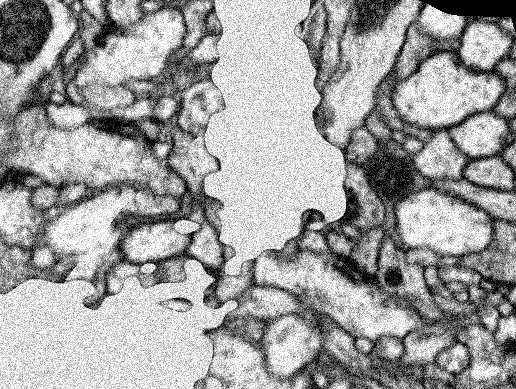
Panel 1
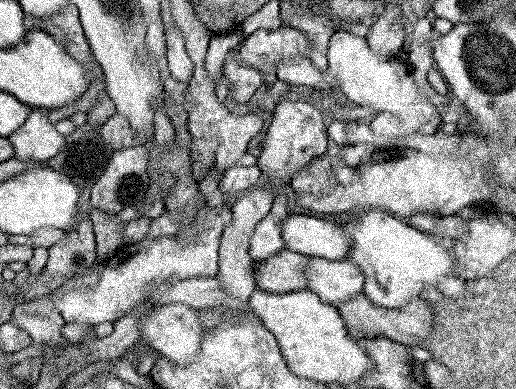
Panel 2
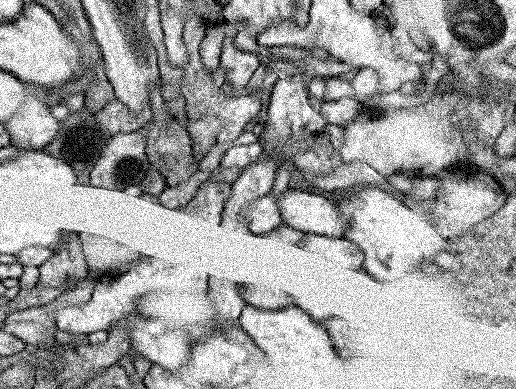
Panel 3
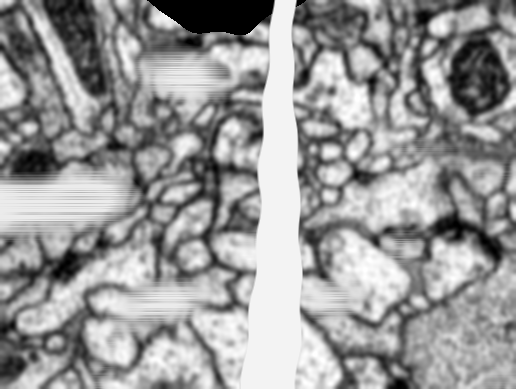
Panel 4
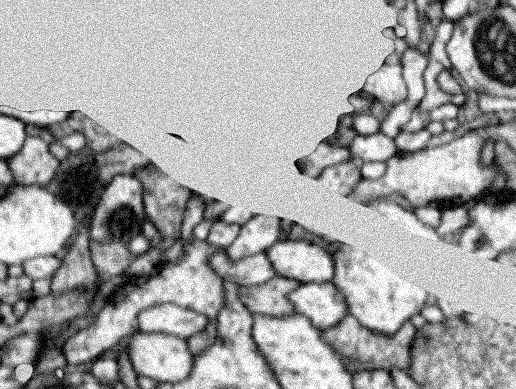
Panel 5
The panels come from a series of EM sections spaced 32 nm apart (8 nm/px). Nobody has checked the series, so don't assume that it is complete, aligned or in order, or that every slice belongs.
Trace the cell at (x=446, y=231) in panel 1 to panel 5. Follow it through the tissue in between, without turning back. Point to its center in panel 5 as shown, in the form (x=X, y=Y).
(x=28, y=222)

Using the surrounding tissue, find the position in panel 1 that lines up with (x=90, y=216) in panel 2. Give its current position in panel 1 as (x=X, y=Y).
(x=383, y=233)

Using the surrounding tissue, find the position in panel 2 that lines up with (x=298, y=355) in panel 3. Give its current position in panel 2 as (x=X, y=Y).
(x=307, y=335)

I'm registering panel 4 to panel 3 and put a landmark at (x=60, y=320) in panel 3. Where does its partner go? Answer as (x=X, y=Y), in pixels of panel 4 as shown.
(x=17, y=321)

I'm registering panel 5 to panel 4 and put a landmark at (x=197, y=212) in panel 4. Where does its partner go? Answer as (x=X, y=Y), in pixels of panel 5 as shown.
(x=259, y=229)

